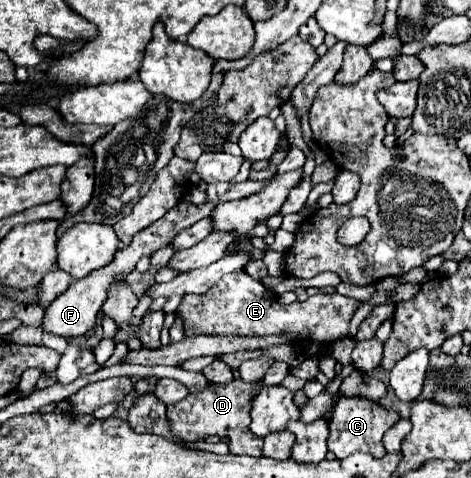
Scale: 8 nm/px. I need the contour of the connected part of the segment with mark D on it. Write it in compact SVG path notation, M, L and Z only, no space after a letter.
M236 376L230 384L208 384L202 392L188 394L184 400L170 404L168 416L172 422L174 434L182 436L188 442L204 440L206 436L212 436L212 434L216 434L220 438L228 436L230 454L246 454L246 456L260 458L262 456L262 440L248 430L250 398L252 398L252 392L256 392L260 386L262 386L262 380L250 384L250 382L244 382L240 376Z

